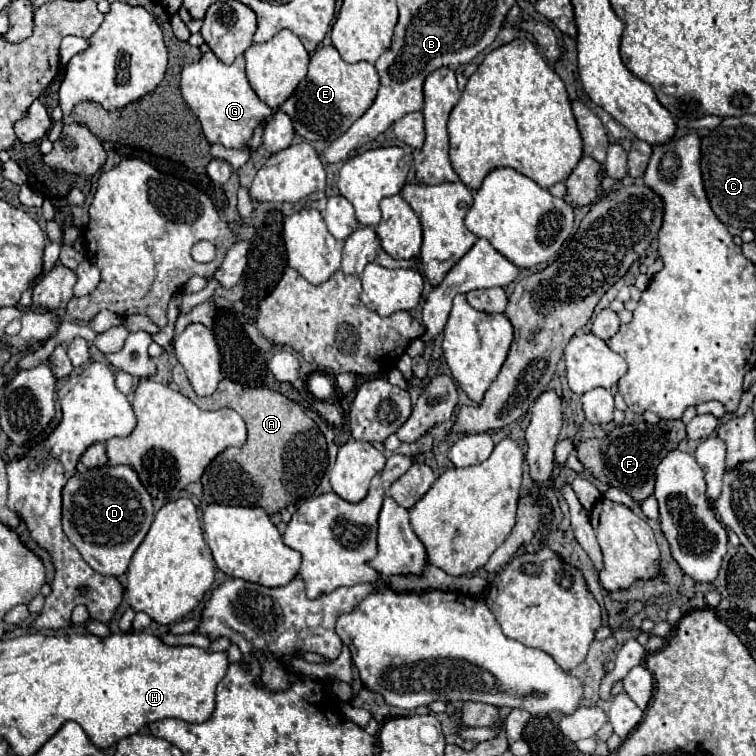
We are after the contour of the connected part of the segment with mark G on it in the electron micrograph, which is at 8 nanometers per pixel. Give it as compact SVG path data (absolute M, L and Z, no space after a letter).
M206 52L198 62L184 66L182 96L198 116L208 142L218 142L226 148L242 148L250 140L254 126L262 118L272 116L272 108L268 108L248 84L243 55L238 56L234 64L226 66L214 56L214 52Z

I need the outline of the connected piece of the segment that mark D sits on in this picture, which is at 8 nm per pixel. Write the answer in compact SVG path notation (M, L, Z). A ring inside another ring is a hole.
M104 464L100 468L88 468L86 472L74 474L66 486L62 488L62 526L64 534L70 542L80 550L82 558L100 574L106 576L122 576L132 560L132 554L144 540L150 524L154 520L154 506L148 490L140 484L140 478L134 468L124 464L110 466Z

